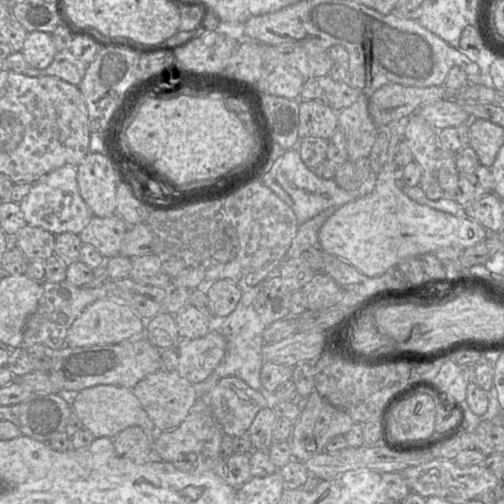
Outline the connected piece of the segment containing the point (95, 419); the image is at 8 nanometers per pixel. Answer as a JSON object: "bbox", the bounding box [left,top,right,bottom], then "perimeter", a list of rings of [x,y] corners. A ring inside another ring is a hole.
{"bbox":[72,385,158,438],"perimeter":[[[98,385],[85,388],[75,394],[72,411],[81,426],[90,431],[95,437],[114,438],[122,430],[139,426],[150,433],[152,438],[158,430],[143,409],[140,401],[131,389],[115,385]]]}

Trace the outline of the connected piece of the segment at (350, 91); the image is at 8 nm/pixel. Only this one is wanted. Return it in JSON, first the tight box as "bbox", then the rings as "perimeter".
{"bbox":[299,76,362,112],"perimeter":[[[329,76],[307,78],[299,101],[320,101],[339,112],[359,99],[362,91],[344,82],[334,82]]]}

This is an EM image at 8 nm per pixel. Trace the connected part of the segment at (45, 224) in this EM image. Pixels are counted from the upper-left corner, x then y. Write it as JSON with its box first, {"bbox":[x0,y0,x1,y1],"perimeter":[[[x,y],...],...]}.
{"bbox":[19,165,94,235],"perimeter":[[[65,165],[31,184],[29,193],[19,202],[27,226],[42,228],[54,235],[79,234],[94,214],[80,195],[77,184],[77,166]]]}

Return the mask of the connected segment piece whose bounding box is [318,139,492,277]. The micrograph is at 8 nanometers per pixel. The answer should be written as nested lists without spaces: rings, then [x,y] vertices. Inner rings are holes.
[[[402,139],[392,157],[377,174],[374,190],[338,207],[318,232],[318,246],[324,254],[341,258],[368,277],[383,275],[409,258],[433,253],[440,248],[469,248],[491,236],[491,232],[471,218],[457,217],[420,205],[404,192],[401,178],[413,155]]]

